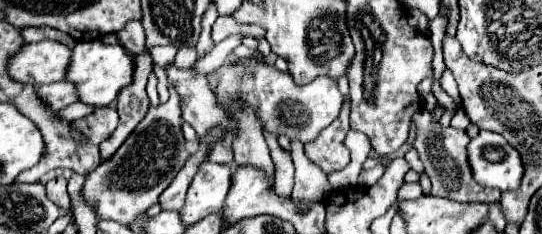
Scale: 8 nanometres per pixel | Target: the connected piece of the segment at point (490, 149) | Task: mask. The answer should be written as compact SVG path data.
M482 129L468 143L468 161L474 181L482 187L516 189L524 175L520 153L492 131Z

